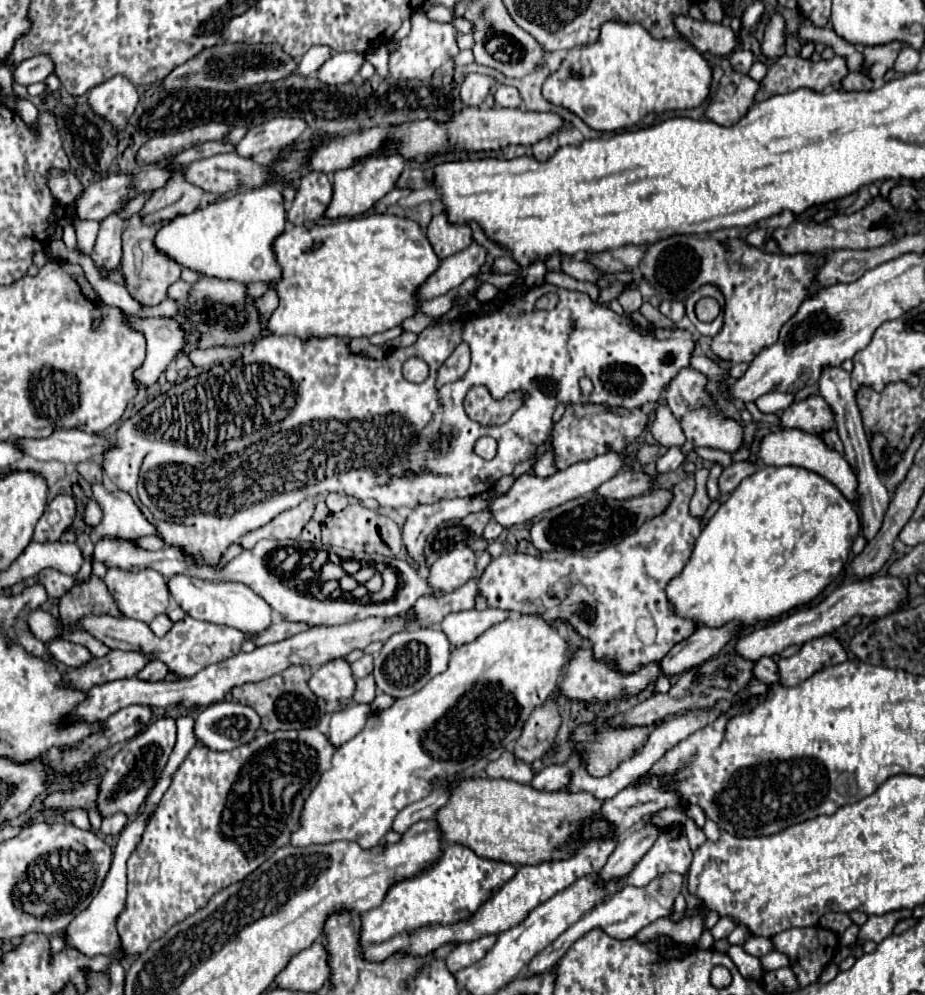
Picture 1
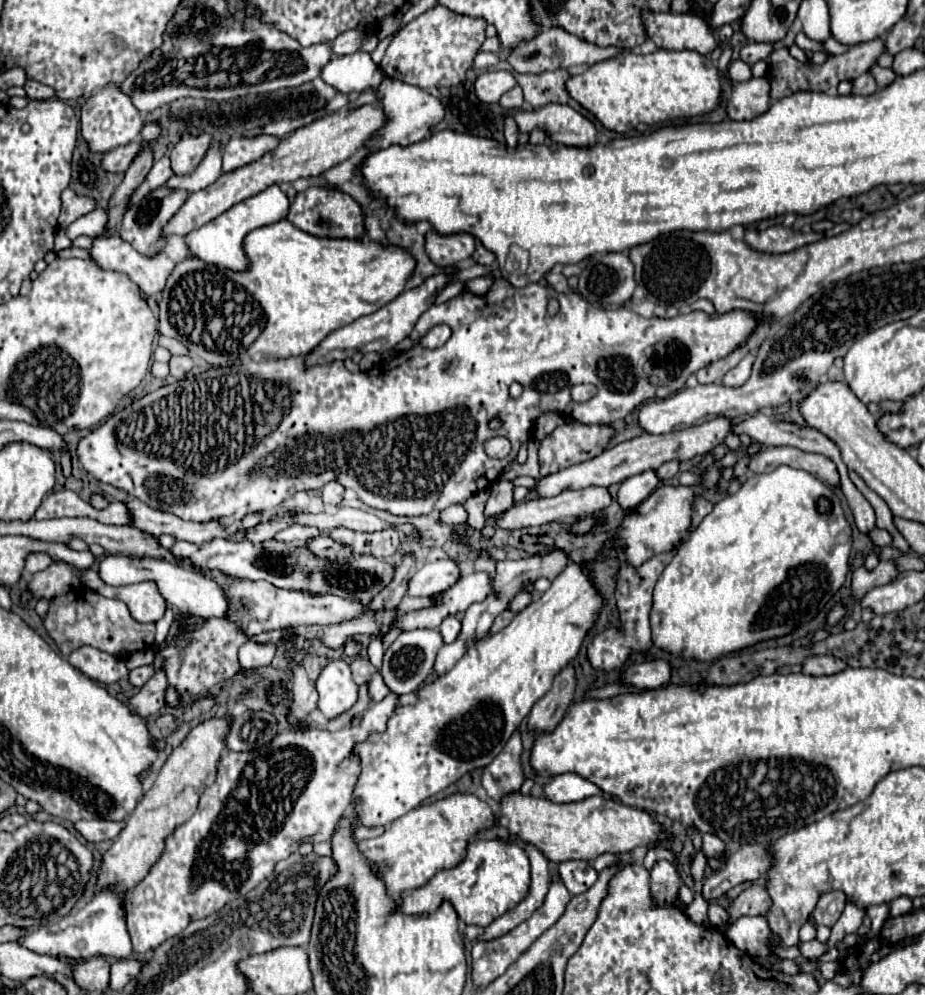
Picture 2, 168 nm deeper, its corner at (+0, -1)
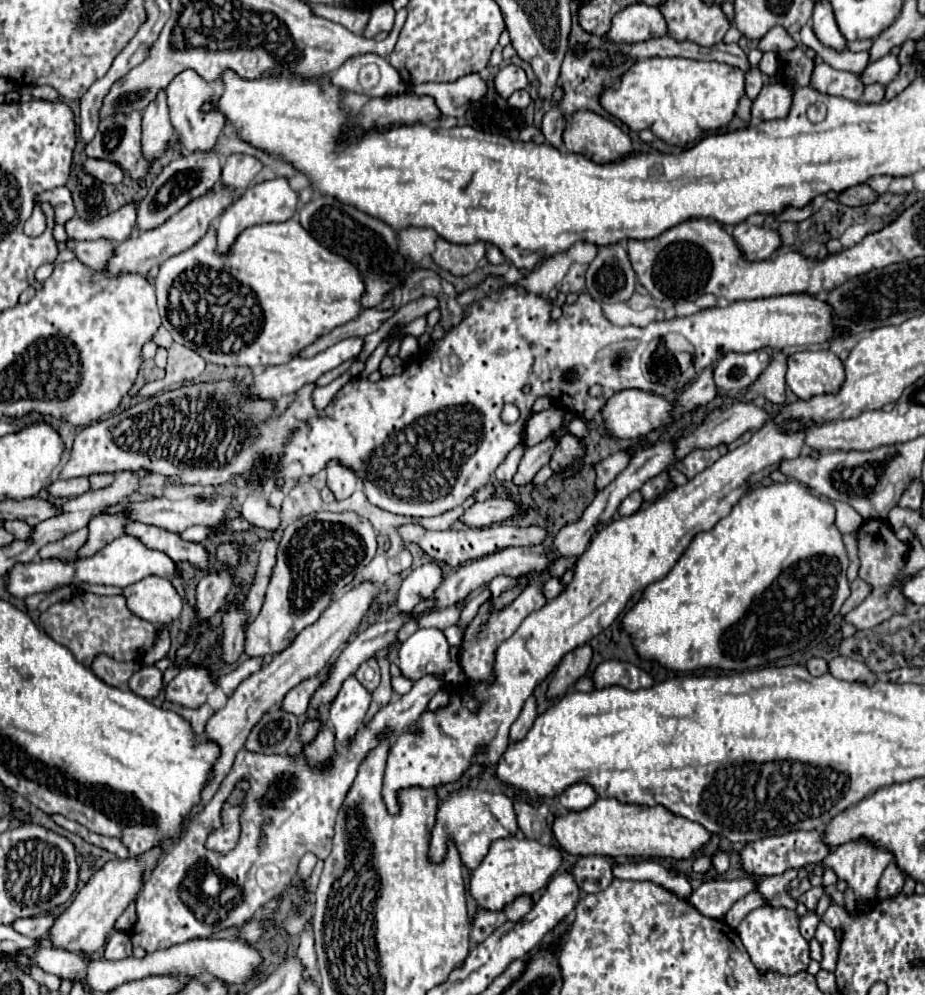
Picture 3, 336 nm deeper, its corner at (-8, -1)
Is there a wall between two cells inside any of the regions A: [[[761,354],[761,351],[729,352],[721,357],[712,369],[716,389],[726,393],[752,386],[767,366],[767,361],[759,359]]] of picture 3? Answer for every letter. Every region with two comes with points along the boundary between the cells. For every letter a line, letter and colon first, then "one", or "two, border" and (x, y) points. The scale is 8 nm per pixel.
A: one

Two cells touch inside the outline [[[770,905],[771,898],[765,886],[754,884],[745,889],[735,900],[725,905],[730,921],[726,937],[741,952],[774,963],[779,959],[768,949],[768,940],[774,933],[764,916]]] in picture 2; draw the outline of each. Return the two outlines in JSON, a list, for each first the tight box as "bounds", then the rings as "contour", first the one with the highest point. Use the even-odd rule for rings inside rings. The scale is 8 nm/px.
[{"bounds":[725,884,771,923],"contour":[[[754,884],[745,889],[735,900],[729,901],[725,908],[726,913],[729,913],[730,923],[734,923],[739,917],[764,915],[770,905],[771,898],[765,886]]]},{"bounds":[726,915,779,963],"contour":[[[764,915],[739,917],[728,925],[726,931],[728,941],[741,952],[764,958],[771,963],[779,960],[768,949],[768,940],[774,933],[771,932]]]}]

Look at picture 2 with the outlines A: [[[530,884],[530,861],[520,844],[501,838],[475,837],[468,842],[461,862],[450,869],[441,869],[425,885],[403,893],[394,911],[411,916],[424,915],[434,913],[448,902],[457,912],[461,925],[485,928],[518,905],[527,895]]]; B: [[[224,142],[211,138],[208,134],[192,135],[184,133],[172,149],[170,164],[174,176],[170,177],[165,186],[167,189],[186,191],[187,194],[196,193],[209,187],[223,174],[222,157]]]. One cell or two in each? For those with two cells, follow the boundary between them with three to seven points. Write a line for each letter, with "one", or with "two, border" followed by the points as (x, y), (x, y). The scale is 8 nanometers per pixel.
A: one
B: two, border (212, 138), (208, 142), (208, 147), (193, 172), (174, 176)

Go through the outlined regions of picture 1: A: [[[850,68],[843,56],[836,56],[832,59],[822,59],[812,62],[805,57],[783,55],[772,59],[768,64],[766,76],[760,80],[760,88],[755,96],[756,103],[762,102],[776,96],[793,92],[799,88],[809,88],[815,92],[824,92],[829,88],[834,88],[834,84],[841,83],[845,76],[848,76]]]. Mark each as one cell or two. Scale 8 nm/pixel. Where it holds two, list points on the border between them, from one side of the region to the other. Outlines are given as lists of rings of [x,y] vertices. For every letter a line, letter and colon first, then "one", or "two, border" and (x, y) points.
A: one

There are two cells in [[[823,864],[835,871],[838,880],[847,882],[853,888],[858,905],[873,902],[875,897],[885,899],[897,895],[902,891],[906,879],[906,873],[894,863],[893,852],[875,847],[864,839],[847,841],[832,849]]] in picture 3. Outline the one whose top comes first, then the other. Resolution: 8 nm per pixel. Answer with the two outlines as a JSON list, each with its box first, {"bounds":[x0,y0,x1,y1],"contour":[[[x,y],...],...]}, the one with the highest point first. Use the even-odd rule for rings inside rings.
[{"bounds":[823,839,894,905],"contour":[[[860,839],[832,849],[823,864],[835,871],[838,880],[853,888],[856,901],[861,905],[877,897],[879,879],[891,862],[894,862],[893,852]]]},{"bounds":[877,862,906,899],"contour":[[[891,862],[883,871],[877,888],[877,898],[885,899],[893,897],[902,891],[906,873],[898,868],[898,864]]]}]

